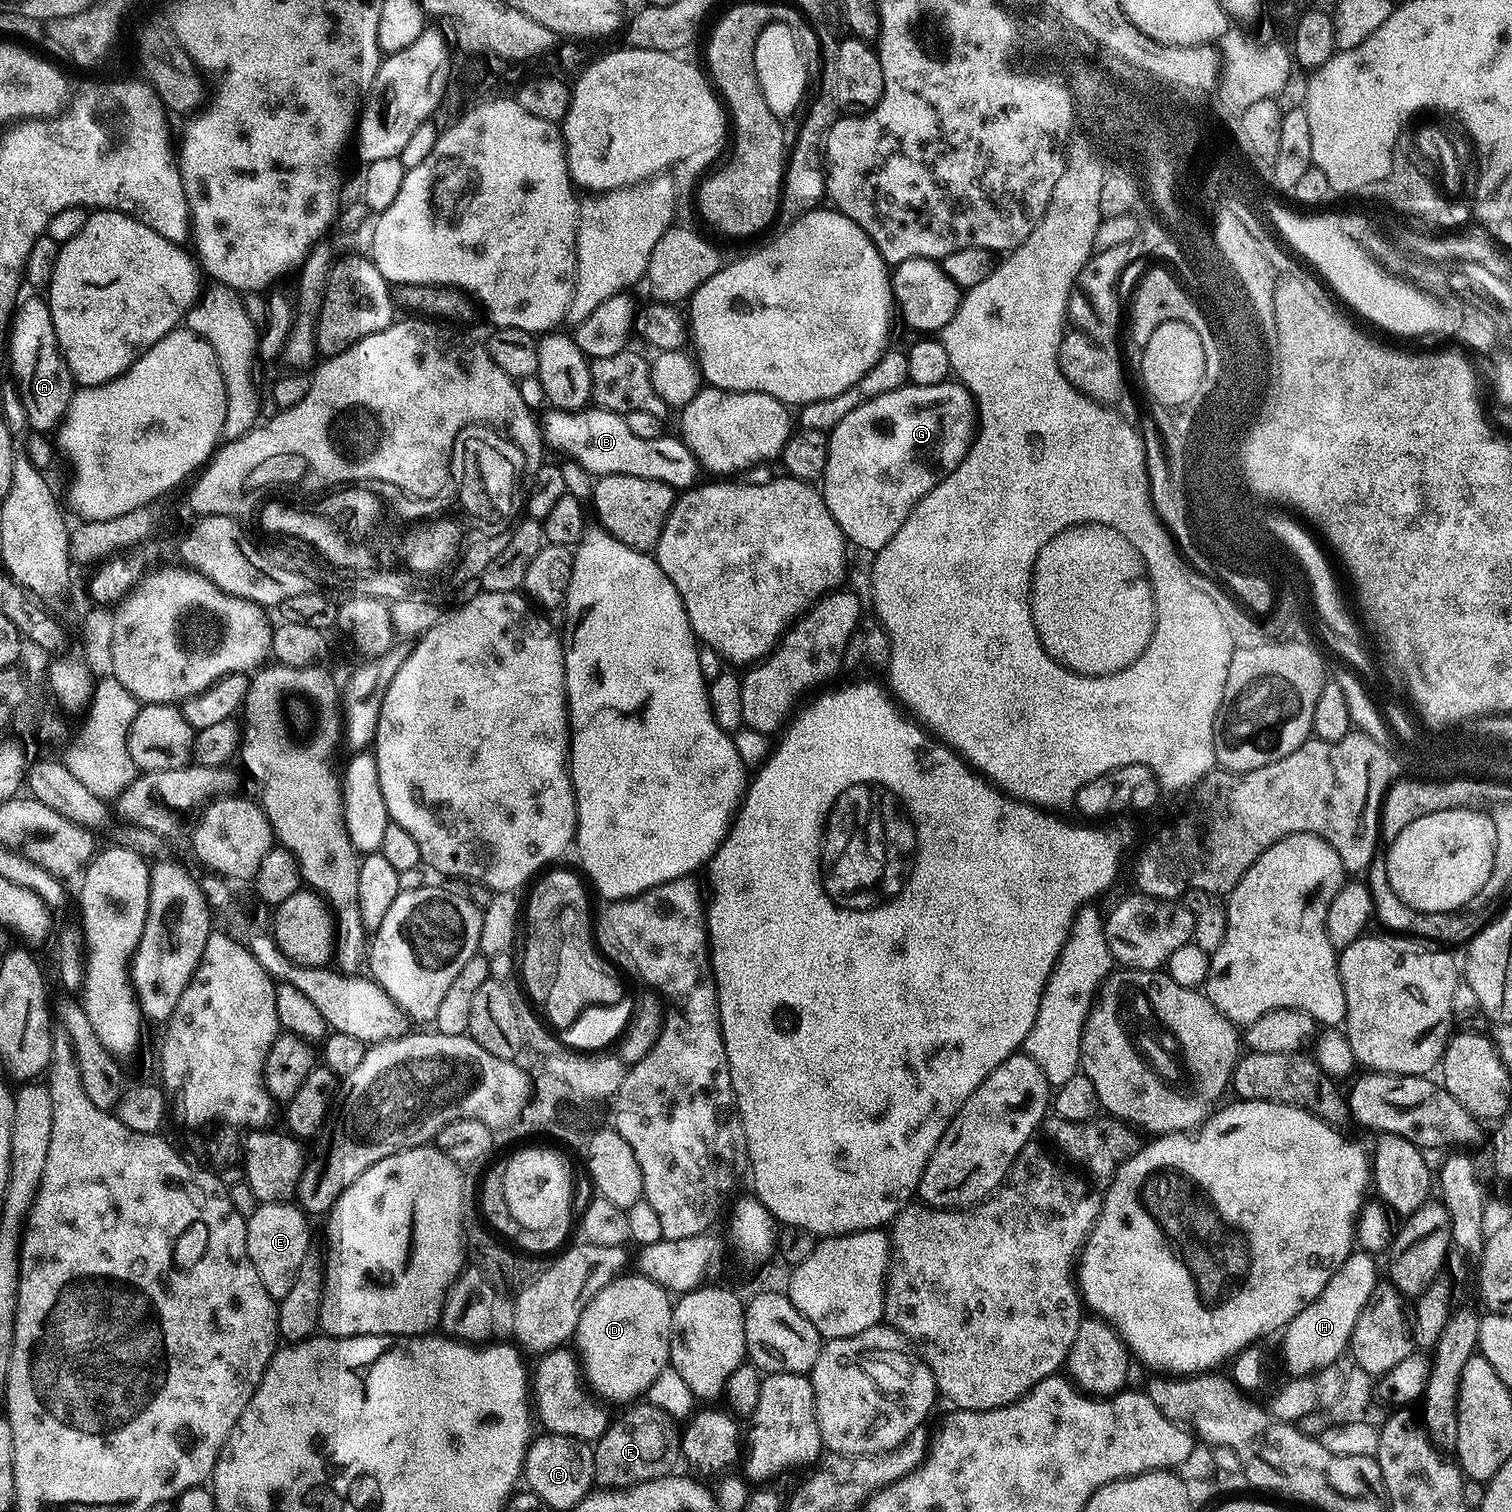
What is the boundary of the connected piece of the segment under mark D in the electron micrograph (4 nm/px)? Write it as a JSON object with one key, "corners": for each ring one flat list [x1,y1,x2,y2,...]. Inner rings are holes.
{"corners":[[639,1274,628,1275,617,1276,588,1301,574,1337,574,1344,582,1359,582,1370,586,1375,587,1383,605,1401,632,1399,635,1401,643,1397,658,1374,670,1364,673,1297,668,1289,658,1286,658,1282,650,1278]]}

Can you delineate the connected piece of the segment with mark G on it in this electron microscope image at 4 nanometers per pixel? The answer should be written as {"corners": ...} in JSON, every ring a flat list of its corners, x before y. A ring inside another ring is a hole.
{"corners":[[909,382,903,388,890,390,890,394,878,394,878,398,862,402,858,410,850,410,850,414,827,433,828,453,822,477,824,504,842,530,845,541,852,546,857,544,869,554,881,552,894,534,902,530,902,522,910,518,910,510,966,458,975,428,974,401,959,382,934,386]]}

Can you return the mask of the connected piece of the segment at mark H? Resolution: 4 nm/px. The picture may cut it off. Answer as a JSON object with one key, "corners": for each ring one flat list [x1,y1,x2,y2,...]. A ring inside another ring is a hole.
{"corners":[[1352,1251,1334,1278,1330,1278,1326,1290,1322,1290,1322,1294,1318,1294,1318,1298,1307,1304,1283,1329,1284,1362,1295,1377,1309,1376,1324,1368,1331,1368,1343,1352,1345,1355,1349,1351,1354,1326,1382,1280,1382,1272,1376,1269,1375,1258,1371,1251]]}

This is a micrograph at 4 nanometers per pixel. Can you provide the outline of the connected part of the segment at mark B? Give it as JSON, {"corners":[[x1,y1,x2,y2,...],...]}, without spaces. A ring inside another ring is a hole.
{"corners":[[590,406,585,410,573,414,571,412,562,412,559,410,548,410,544,420,542,416,542,431,545,443,561,452,561,457,573,460,582,465,593,478,602,476,613,476,622,474,623,476,633,476,634,478,644,478,665,484,666,487,673,490,688,490,696,483,696,475,701,475,702,469,697,464,694,454,685,446,683,440,675,435,668,436,662,434,658,438,637,438,630,431,630,426,626,426,624,416,619,412,607,412,604,408]]}

